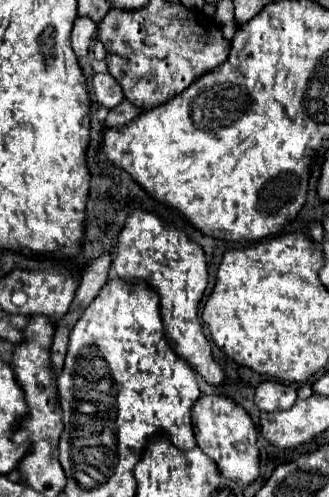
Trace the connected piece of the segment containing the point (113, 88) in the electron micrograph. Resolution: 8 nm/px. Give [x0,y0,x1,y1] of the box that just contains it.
[93,74,125,108]

